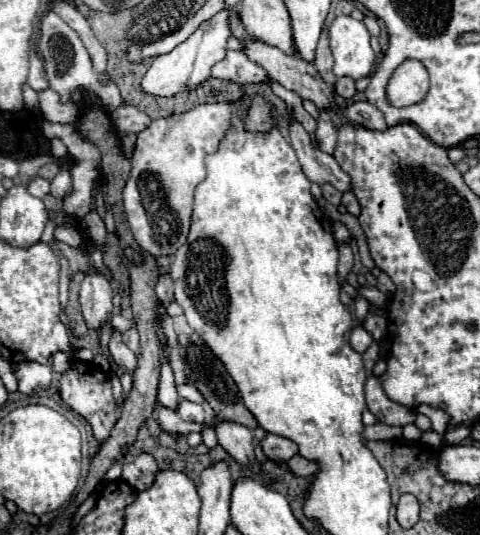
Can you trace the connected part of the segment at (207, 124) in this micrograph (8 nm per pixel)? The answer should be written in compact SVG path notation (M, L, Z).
M203 103L181 115L153 121L137 135L137 149L131 157L131 177L123 189L123 203L129 227L143 253L153 257L175 255L187 241L193 211L193 191L203 181L203 159L215 153L229 129L231 109L241 103Z

